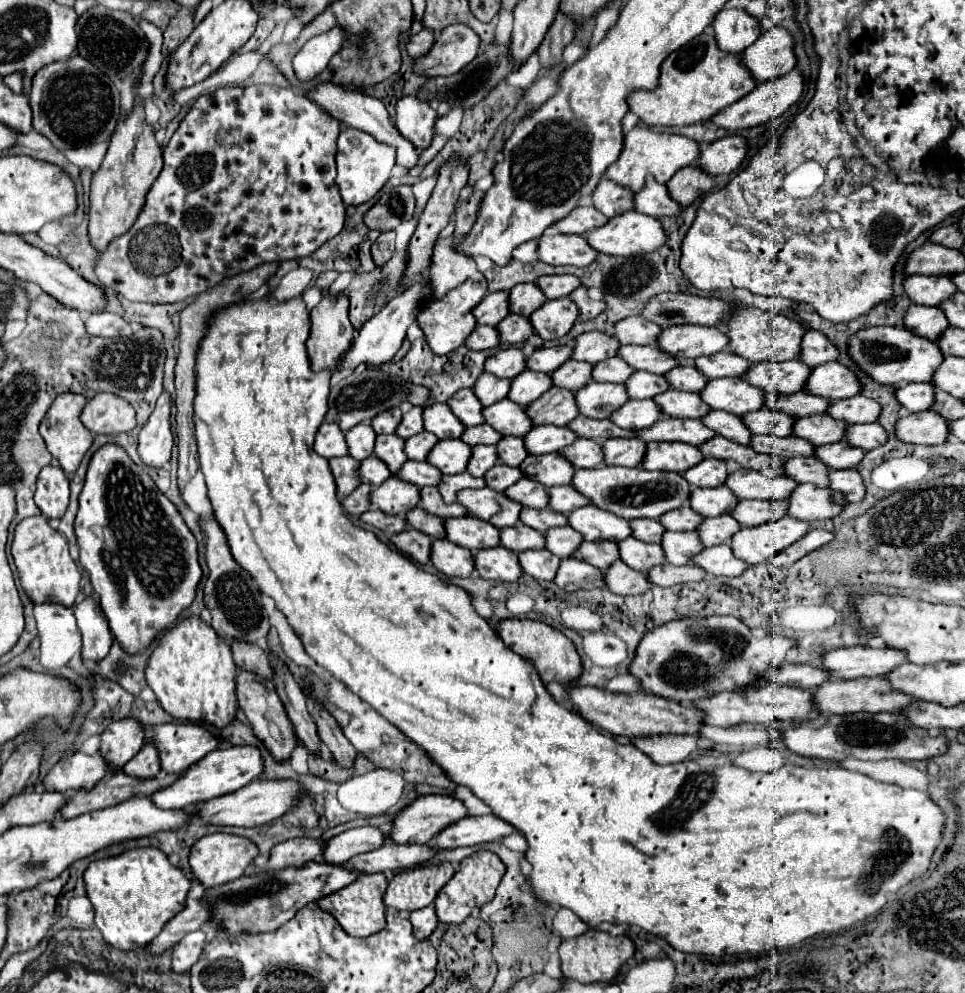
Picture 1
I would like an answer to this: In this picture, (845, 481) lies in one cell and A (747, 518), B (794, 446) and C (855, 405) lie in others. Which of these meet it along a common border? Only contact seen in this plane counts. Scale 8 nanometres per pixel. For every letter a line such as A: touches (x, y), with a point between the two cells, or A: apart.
A: apart
B: apart
C: apart

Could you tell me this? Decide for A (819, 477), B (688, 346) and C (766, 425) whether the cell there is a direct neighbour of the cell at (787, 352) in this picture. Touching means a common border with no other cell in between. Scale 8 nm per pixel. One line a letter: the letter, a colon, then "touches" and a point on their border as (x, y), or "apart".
A: apart
B: touches (726, 336)
C: apart

